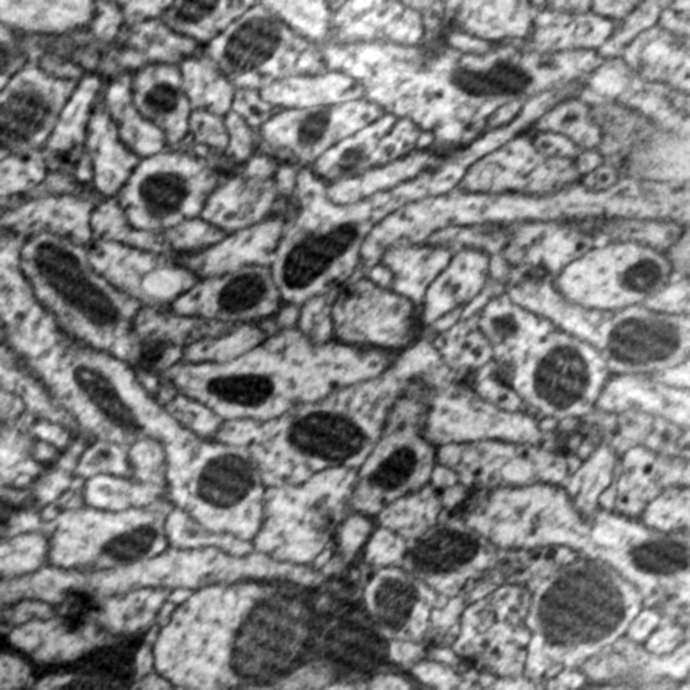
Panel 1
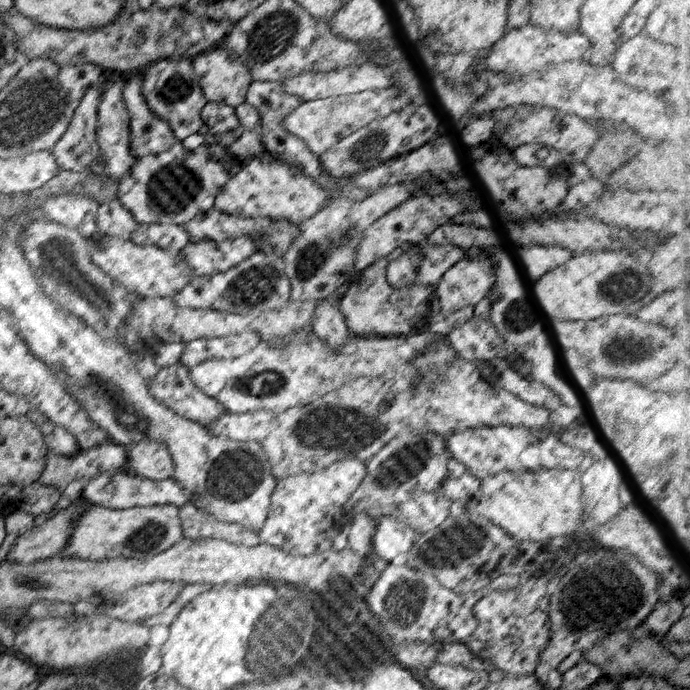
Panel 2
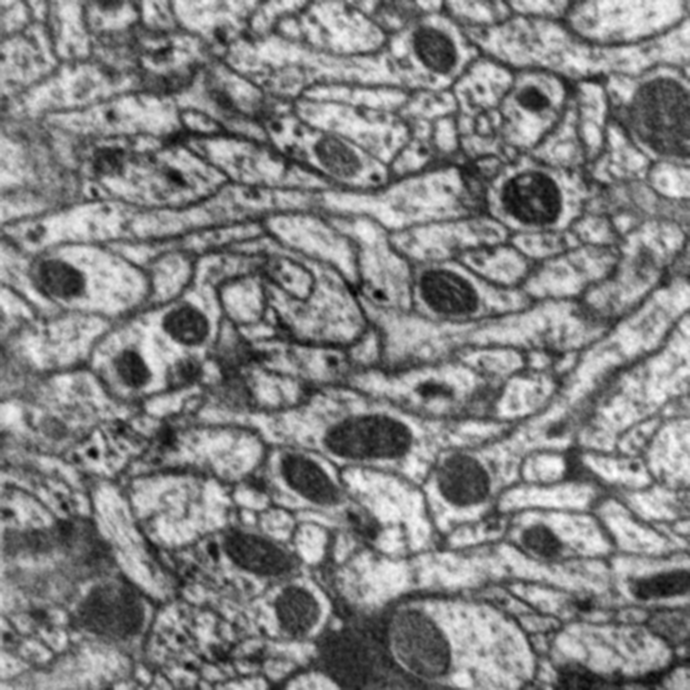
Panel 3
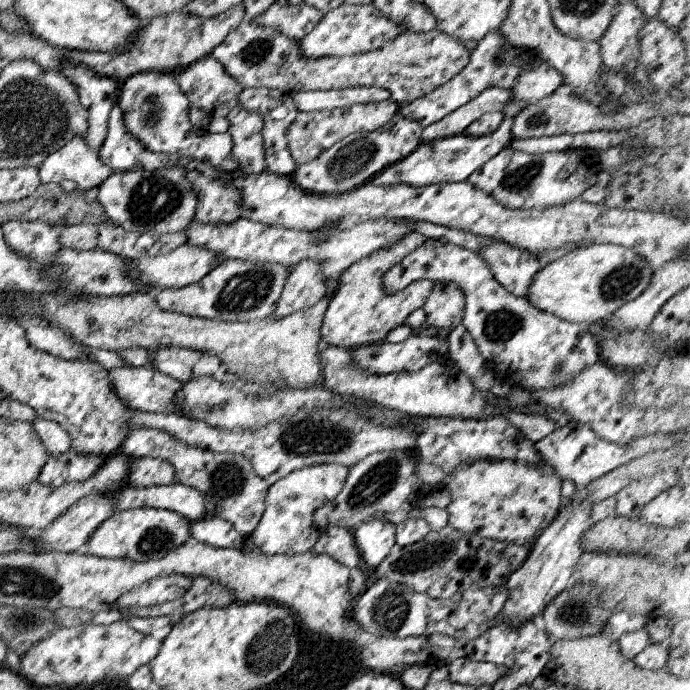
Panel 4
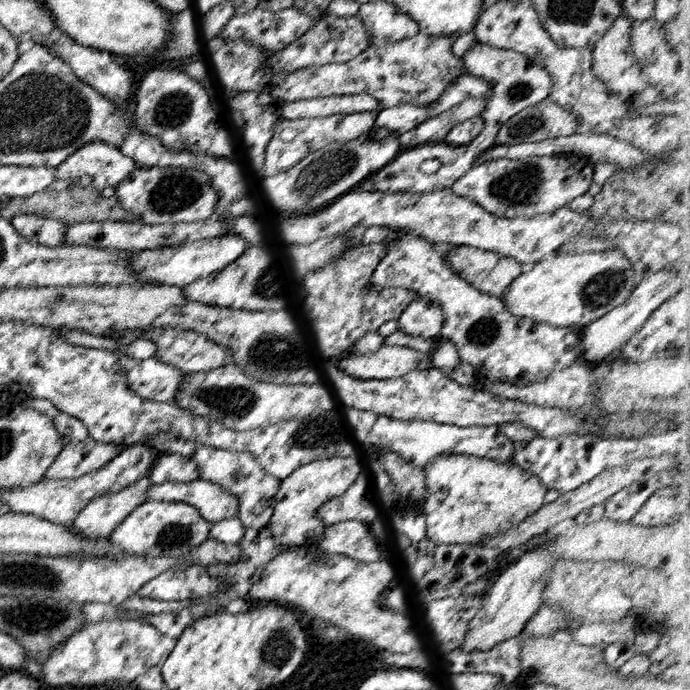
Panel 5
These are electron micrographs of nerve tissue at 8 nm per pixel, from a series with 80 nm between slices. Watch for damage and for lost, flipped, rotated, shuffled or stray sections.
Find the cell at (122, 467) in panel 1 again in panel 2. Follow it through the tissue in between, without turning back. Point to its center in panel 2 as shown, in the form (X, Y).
(58, 472)

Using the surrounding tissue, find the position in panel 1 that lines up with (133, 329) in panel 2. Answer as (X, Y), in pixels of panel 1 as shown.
(125, 334)

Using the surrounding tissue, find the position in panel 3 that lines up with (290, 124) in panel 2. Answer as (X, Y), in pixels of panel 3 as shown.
(414, 133)

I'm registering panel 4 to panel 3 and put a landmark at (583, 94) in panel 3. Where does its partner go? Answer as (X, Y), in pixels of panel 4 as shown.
(106, 94)

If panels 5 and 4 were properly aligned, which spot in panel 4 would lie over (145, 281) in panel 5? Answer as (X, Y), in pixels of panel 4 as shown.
(123, 289)

